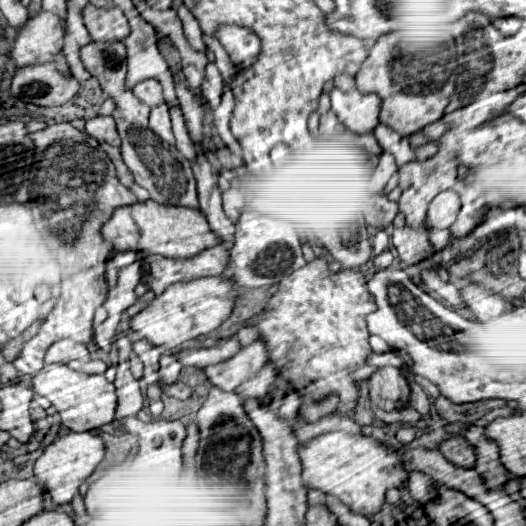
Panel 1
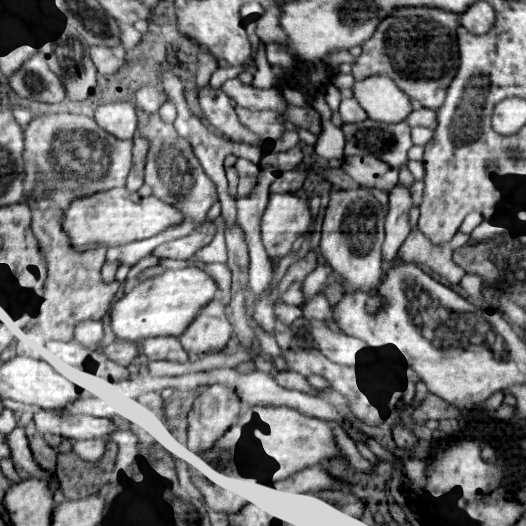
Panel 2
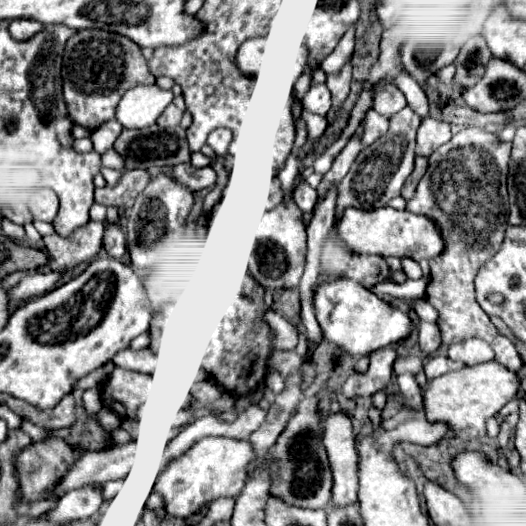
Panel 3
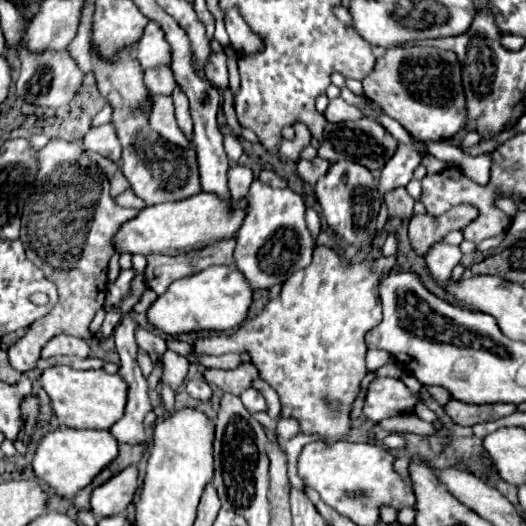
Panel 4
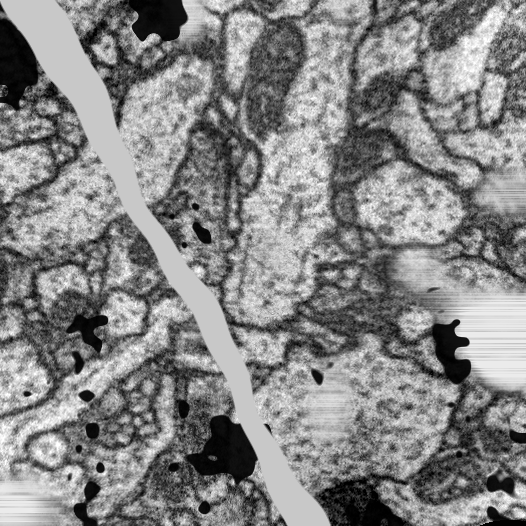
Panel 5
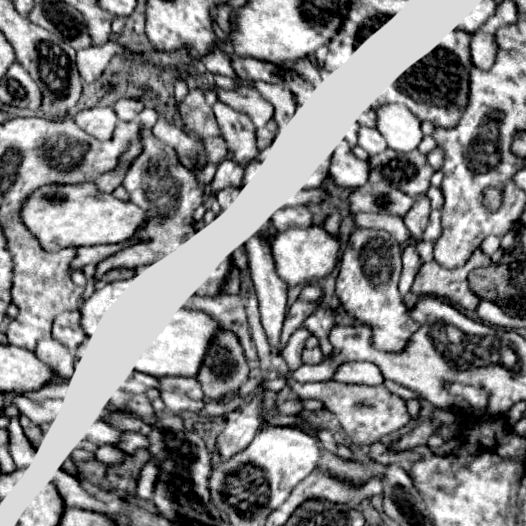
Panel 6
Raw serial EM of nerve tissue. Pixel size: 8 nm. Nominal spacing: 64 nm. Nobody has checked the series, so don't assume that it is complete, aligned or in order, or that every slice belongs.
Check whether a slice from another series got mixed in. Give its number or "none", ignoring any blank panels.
5

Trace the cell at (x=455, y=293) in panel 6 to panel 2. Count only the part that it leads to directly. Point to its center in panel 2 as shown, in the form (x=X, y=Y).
(x=418, y=250)

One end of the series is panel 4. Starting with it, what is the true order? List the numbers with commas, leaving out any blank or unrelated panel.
4, 1, 3, 2, 6

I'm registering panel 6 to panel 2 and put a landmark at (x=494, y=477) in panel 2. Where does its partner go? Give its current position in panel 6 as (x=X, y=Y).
(x=507, y=497)

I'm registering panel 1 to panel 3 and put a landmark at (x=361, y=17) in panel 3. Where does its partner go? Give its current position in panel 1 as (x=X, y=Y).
(x=171, y=10)

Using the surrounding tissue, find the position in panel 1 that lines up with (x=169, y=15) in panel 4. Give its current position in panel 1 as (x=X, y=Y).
(x=156, y=23)

